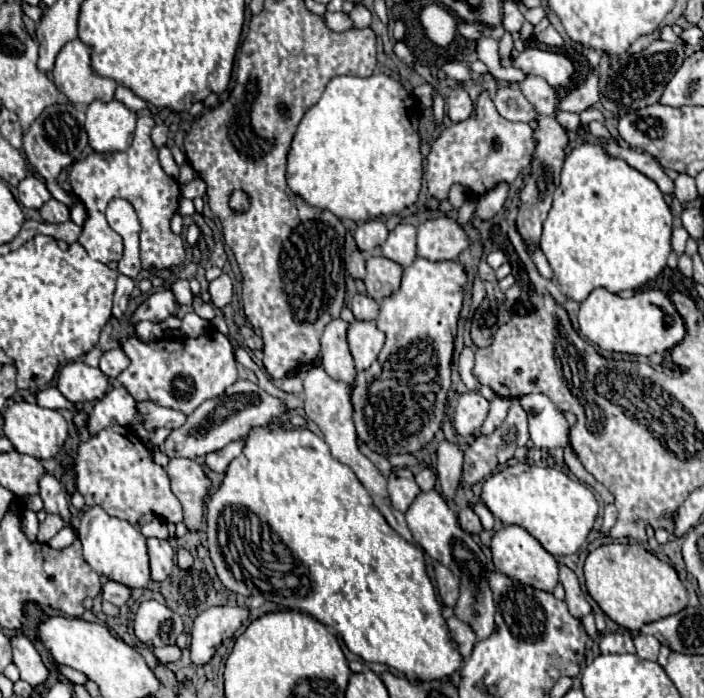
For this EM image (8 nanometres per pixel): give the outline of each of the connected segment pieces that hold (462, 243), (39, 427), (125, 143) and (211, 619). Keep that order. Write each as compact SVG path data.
M448 216L430 218L418 226L418 256L426 260L456 260L470 246L466 232Z
M24 400L14 402L12 406L8 406L4 410L2 430L4 430L6 438L12 442L16 452L28 454L28 456L34 456L34 458L42 458L42 460L48 460L54 454L58 454L64 440L68 438L68 424L58 410L40 408L38 404L28 404Z
M94 100L86 110L86 134L94 152L124 152L130 148L136 128L136 114L122 102L108 104Z
M214 606L194 618L190 630L190 658L194 664L204 666L214 656L222 640L232 638L242 622L248 618L248 608L240 606Z

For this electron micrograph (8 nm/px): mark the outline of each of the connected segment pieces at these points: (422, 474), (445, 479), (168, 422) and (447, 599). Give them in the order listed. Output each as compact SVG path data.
M422 468L418 474L416 474L416 482L418 486L424 490L424 492L430 492L436 488L436 474L428 468Z
M444 440L438 446L438 460L436 460L436 472L438 472L438 480L440 480L440 496L444 500L452 500L462 476L462 450Z
M136 402L136 410L142 418L142 424L148 432L154 432L158 428L178 428L186 422L186 416L172 408L162 408L154 402Z
M442 564L434 566L436 572L436 586L438 586L438 594L444 602L444 606L454 606L458 600L458 584L460 580Z

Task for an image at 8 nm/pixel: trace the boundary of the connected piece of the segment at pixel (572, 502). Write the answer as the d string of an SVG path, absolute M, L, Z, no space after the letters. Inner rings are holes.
M530 464L508 466L488 476L480 498L502 524L522 526L552 556L574 554L588 538L598 514L598 502L592 490L588 490L584 484L570 480L564 472L554 468Z

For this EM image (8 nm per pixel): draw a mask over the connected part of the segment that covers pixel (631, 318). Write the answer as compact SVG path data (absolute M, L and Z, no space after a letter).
M596 288L580 304L578 324L588 342L600 346L602 350L638 356L668 352L686 336L682 316L676 312L670 298L660 290L640 290L630 298L620 298L618 294L612 294L604 288Z

